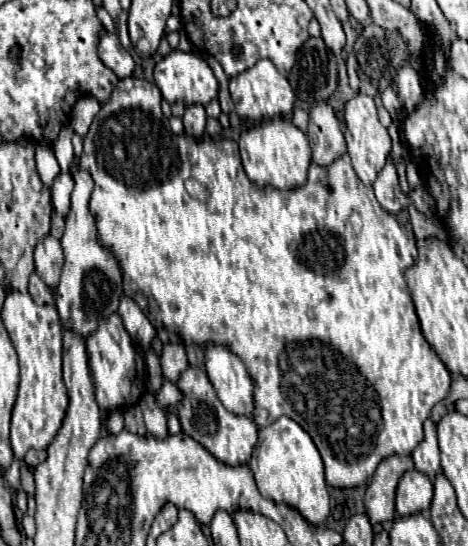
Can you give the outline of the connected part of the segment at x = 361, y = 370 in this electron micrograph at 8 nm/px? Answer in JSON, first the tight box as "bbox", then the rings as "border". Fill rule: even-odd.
{"bbox":[80,77,450,489],"border":[[[126,77],[118,81],[110,99],[102,105],[100,113],[92,121],[90,131],[84,137],[84,153],[80,157],[80,167],[86,169],[96,183],[90,199],[90,211],[98,219],[96,227],[100,243],[110,247],[122,265],[124,293],[132,297],[138,303],[138,307],[142,307],[142,311],[148,315],[148,319],[154,325],[160,319],[160,323],[166,329],[176,331],[186,343],[196,343],[196,345],[218,343],[226,345],[232,353],[236,353],[244,361],[248,375],[254,381],[254,411],[252,411],[254,423],[258,427],[266,427],[280,415],[288,415],[290,419],[300,423],[300,427],[312,437],[322,455],[328,485],[340,489],[364,485],[374,475],[382,459],[390,455],[408,455],[416,449],[416,445],[422,443],[424,421],[430,417],[432,407],[444,401],[446,395],[450,393],[450,373],[422,337],[414,303],[406,287],[404,273],[406,269],[418,263],[416,237],[406,229],[404,223],[398,221],[396,215],[380,207],[380,203],[374,197],[374,189],[366,187],[356,177],[348,153],[344,153],[340,159],[336,159],[332,165],[326,167],[312,163],[308,169],[306,185],[298,189],[292,191],[280,191],[272,187],[258,189],[250,185],[242,169],[236,142],[225,138],[198,141],[186,133],[181,135],[172,133],[168,119],[160,109],[160,89],[146,79]]]}

